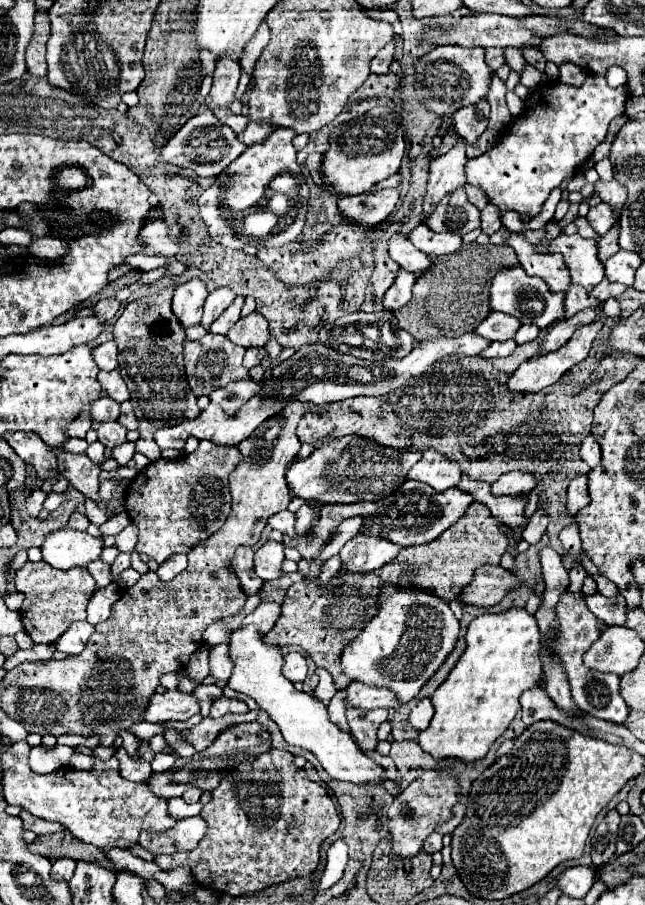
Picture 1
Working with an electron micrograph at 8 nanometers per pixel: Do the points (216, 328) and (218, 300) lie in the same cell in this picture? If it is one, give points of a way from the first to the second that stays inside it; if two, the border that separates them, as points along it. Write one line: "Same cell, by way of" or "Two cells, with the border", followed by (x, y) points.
Two cells, with the border (209, 330), (214, 320), (217, 320), (218, 316), (232, 304), (237, 295)

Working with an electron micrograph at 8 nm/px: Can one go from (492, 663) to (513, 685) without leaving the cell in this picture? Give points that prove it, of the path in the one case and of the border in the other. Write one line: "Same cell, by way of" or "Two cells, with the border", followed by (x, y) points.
Same cell, by way of (501, 679)

